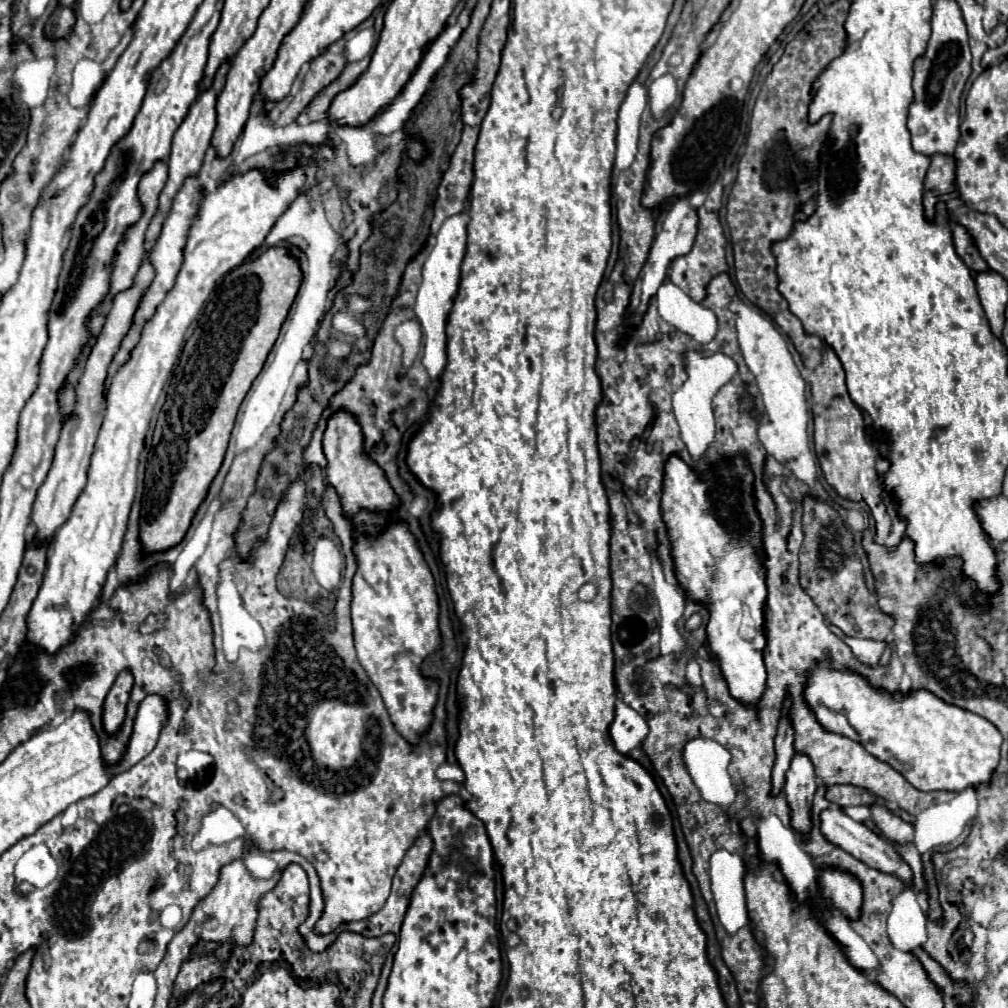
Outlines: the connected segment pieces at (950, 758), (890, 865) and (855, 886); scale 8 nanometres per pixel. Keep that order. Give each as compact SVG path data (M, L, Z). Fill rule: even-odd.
M820 663L806 673L802 695L826 731L858 741L870 755L900 771L920 791L976 787L976 783L990 779L1000 759L1002 735L994 723L942 701L928 689L892 695L872 687L864 675Z
M834 805L828 807L828 809L824 809L824 811L820 813L820 833L822 833L830 843L838 845L840 849L844 849L846 853L850 853L852 857L860 859L862 863L866 863L866 865L870 865L870 867L874 867L874 869L878 869L878 871L892 873L892 875L896 875L898 879L908 879L908 881L910 881L912 871L910 871L910 867L904 863L904 859L898 855L898 851L896 851L888 841L880 839L874 831L870 831L864 823L858 823L858 821L854 821L852 817L848 817L844 809L834 807Z
M822 871L820 873L820 889L824 897L832 901L832 907L842 911L844 917L856 919L860 915L860 883L852 879L852 875L844 875L842 871Z

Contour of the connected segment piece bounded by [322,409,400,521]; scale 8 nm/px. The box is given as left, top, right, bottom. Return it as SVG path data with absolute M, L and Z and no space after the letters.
M344 409L332 413L326 423L326 431L322 437L322 449L326 455L326 483L336 489L340 495L340 505L344 511L344 517L352 521L352 517L362 511L388 511L390 515L398 509L400 499L390 487L384 471L378 467L376 461L370 459L370 455L364 451L364 433L362 425L356 421L356 417Z

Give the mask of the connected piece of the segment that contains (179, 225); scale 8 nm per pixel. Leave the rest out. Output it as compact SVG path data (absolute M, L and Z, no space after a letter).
M196 177L186 179L186 181L184 181L184 187L180 189L180 193L178 193L176 199L174 199L172 211L170 211L168 219L164 221L164 227L162 227L160 239L156 241L156 247L152 249L152 255L150 255L150 261L152 261L152 265L156 267L156 277L154 277L152 285L148 287L148 291L144 293L144 297L140 299L140 307L138 307L138 311L136 311L136 315L134 315L134 323L132 323L128 335L124 337L124 341L122 341L122 345L120 345L120 349L118 349L118 353L116 353L116 357L114 357L112 365L110 365L110 369L108 369L108 381L106 381L106 387L110 385L110 379L112 379L112 375L118 371L120 363L128 361L128 355L130 355L132 347L136 345L136 339L140 337L140 329L142 329L144 321L150 319L150 317L154 315L154 311L156 311L156 307L162 303L166 291L170 291L170 289L174 287L176 273L178 273L180 263L182 263L182 249L184 249L184 243L186 243L188 227L192 225L192 219L194 219L194 215L196 215L200 203L202 203L202 199L204 199L204 197L202 197L202 193L200 193L200 189L198 189L198 179L196 179Z

